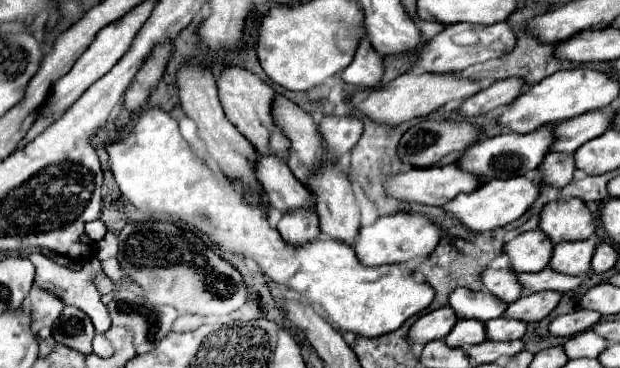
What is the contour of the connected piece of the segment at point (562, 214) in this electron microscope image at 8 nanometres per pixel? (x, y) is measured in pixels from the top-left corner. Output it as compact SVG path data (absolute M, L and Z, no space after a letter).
M578 198L550 202L540 212L538 228L552 240L552 244L586 240L594 234L594 216Z

